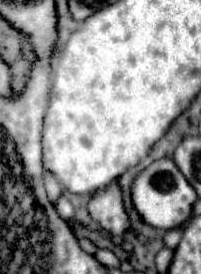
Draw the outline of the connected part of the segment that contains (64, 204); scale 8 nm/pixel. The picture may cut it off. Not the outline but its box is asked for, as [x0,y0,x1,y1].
[56,197,74,219]

